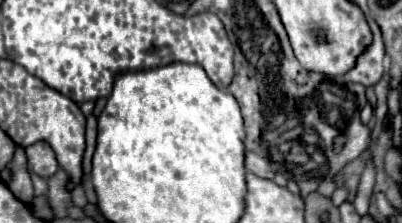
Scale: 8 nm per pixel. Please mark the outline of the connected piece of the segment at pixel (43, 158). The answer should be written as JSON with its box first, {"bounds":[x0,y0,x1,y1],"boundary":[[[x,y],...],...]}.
{"bounds":[26,142,58,180],"boundary":[[[36,142],[32,146],[26,148],[26,154],[28,154],[28,164],[30,168],[42,176],[44,180],[48,180],[50,176],[56,174],[58,170],[58,162],[56,162],[56,156],[54,156],[54,150],[46,144],[46,142]]]}

